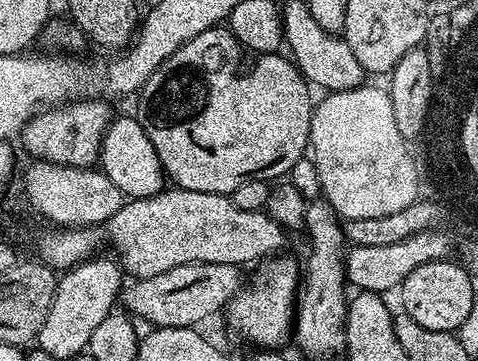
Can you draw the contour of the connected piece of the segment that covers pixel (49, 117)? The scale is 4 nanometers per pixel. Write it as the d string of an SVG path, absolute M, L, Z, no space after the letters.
M81 97L60 105L54 105L46 110L38 111L33 118L25 122L25 127L19 132L19 140L27 150L33 154L32 158L46 163L57 163L60 167L88 167L92 168L98 162L101 153L101 142L105 130L111 122L109 107L100 103L97 97Z

